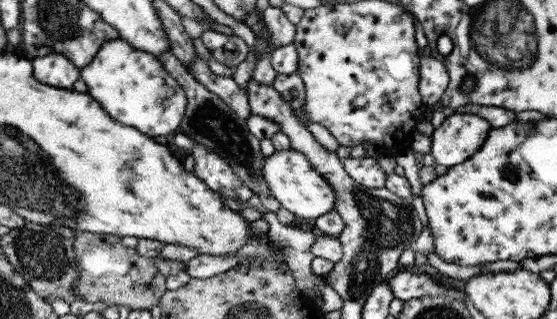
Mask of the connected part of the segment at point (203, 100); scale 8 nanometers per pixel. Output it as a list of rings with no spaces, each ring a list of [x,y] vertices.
[[[170,50],[158,56],[157,60],[163,63],[166,72],[169,72],[169,75],[173,76],[178,84],[181,84],[182,91],[185,92],[185,97],[188,99],[185,114],[179,125],[182,133],[186,134],[193,143],[202,144],[205,148],[208,148],[218,156],[220,161],[224,161],[230,166],[232,172],[243,184],[244,191],[252,192],[254,196],[257,194],[270,195],[271,192],[261,173],[265,158],[260,153],[259,141],[250,134],[245,120],[238,118],[235,112],[225,102],[222,102],[216,94],[208,92],[202,84],[198,84]]]

